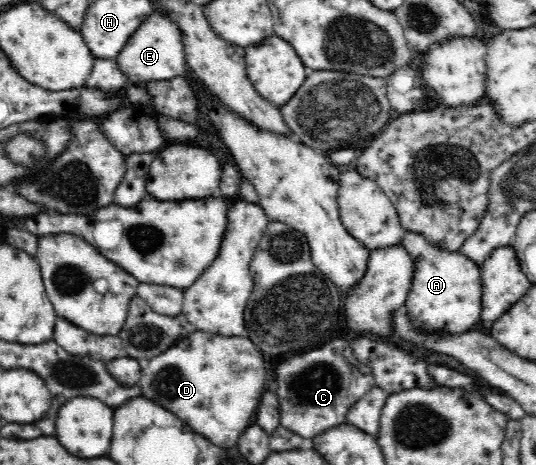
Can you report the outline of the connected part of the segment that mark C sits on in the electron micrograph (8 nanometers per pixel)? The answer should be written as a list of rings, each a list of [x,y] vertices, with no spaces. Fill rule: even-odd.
[[[334,340],[324,348],[294,354],[276,368],[274,376],[282,426],[306,438],[342,424],[350,407],[377,386],[371,368],[354,357],[351,341],[346,340]]]

